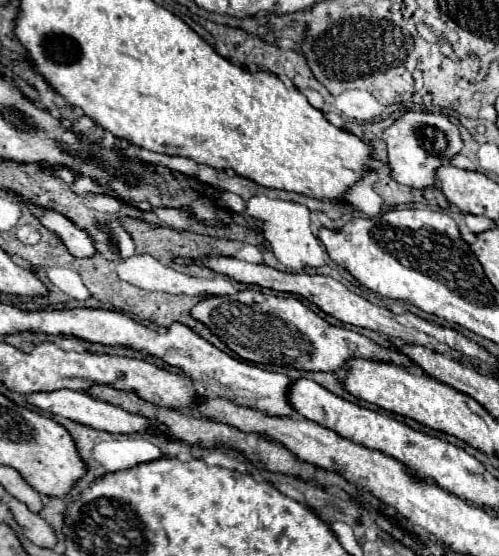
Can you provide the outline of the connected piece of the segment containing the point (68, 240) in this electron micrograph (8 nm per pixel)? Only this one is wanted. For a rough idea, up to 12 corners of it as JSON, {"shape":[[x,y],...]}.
{"shape":[[29,203],[31,213],[67,245],[71,255],[91,257],[93,239],[61,213]]}

